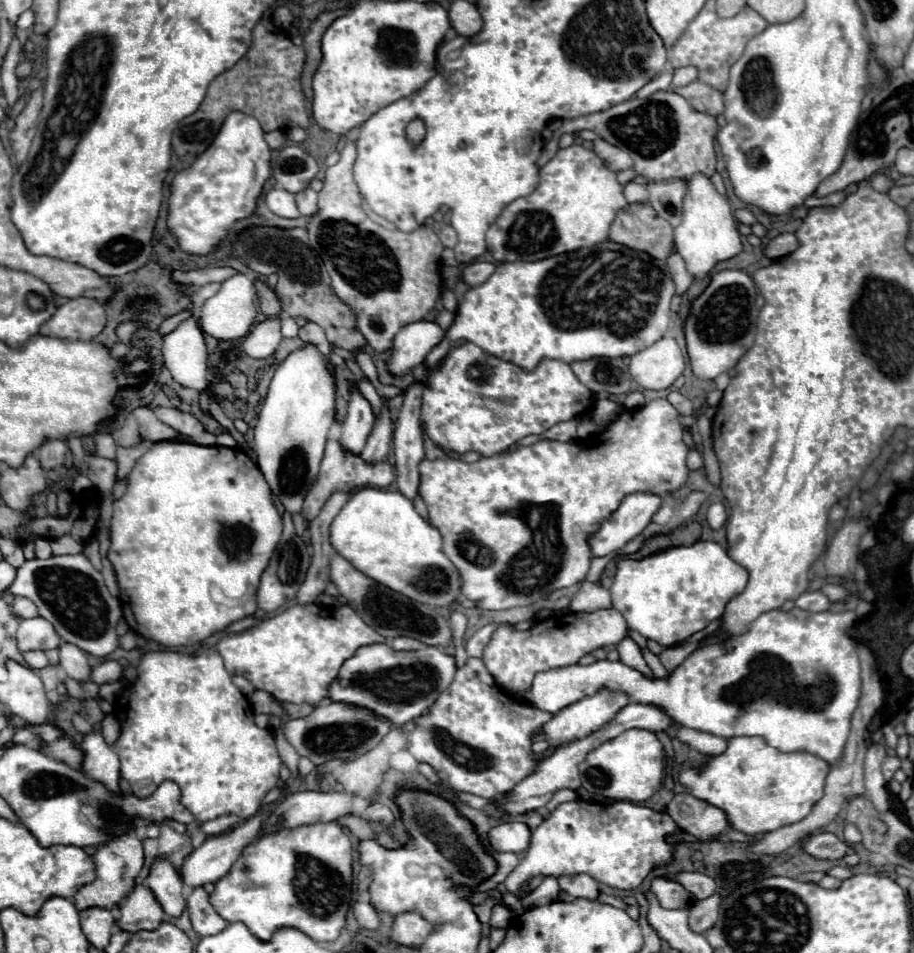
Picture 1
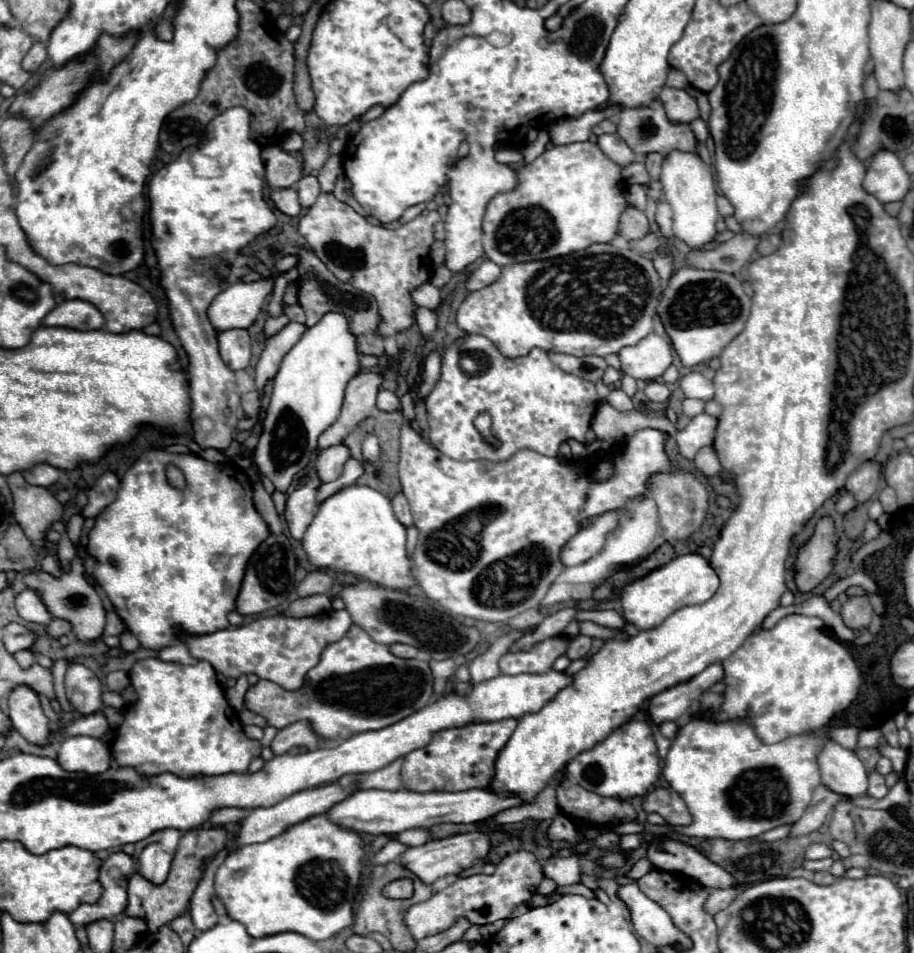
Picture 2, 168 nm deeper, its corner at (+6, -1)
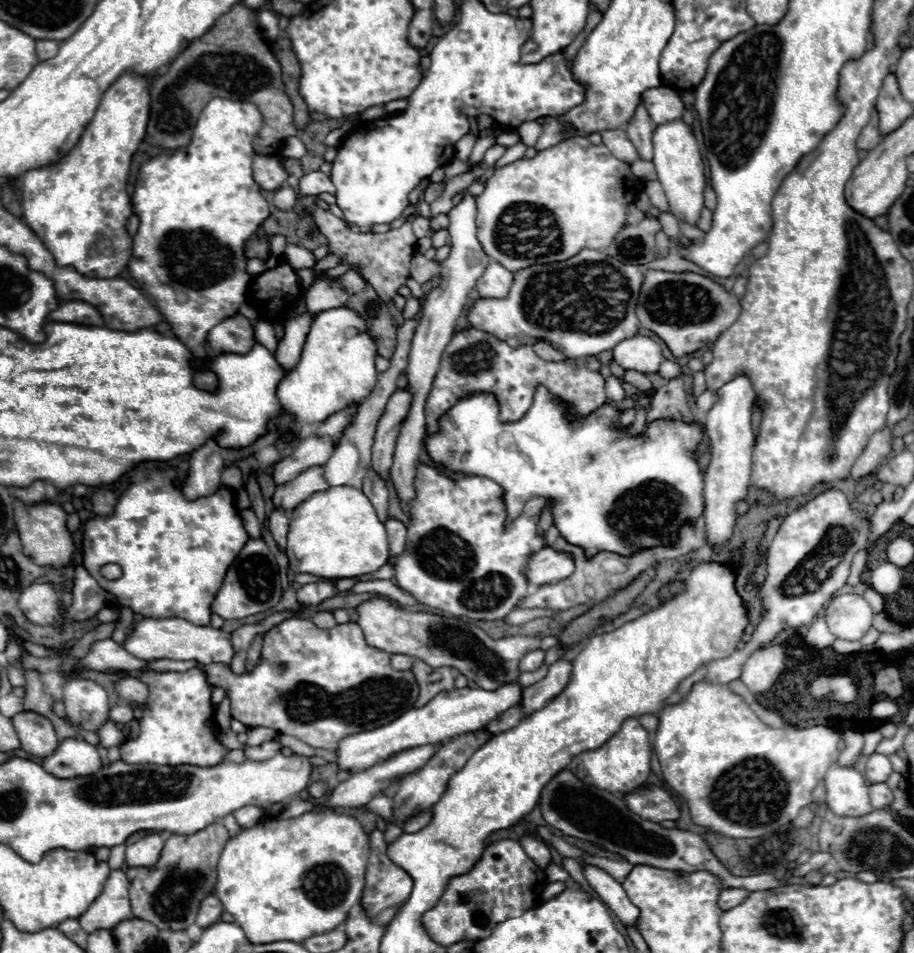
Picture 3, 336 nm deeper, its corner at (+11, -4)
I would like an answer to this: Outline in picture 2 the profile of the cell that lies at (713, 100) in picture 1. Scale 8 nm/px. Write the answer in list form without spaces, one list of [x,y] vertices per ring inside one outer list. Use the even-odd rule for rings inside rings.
[[[663,88],[659,94],[659,100],[665,108],[665,114],[671,122],[693,122],[695,118],[699,118],[699,110],[697,110],[697,102],[695,98],[691,98],[685,90],[677,90],[677,88]]]

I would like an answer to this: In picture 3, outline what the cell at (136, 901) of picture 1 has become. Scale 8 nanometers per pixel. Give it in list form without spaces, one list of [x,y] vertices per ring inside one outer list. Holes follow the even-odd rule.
[[[220,821],[194,835],[170,835],[154,867],[128,869],[132,915],[154,923],[162,931],[188,929],[196,919],[200,901],[216,887],[216,863],[228,839],[230,835]]]

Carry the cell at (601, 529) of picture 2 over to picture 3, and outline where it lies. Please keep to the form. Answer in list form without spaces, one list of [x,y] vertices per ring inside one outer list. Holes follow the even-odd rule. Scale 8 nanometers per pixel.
[[[552,547],[540,549],[536,555],[532,555],[526,577],[532,585],[548,585],[566,579],[574,571],[574,557],[566,551],[556,551]]]

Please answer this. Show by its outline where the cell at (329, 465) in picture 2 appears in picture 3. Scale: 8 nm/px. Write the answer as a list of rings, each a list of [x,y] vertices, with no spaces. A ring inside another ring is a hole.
[[[310,467],[304,473],[300,473],[296,479],[278,485],[276,493],[272,497],[276,507],[282,507],[286,511],[296,509],[300,503],[304,503],[308,497],[312,497],[318,491],[326,491],[330,485],[326,481],[324,469],[318,467]]]

